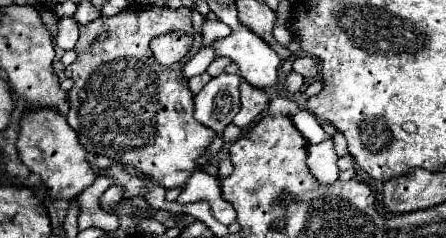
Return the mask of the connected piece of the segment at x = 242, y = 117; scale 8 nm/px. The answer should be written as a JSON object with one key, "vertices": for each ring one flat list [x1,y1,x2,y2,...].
{"vertices":[[241,80,241,112,235,116,233,124,237,124,239,128,251,126,255,118,265,112,267,106,269,106,269,98,265,90,257,90,249,82]]}

